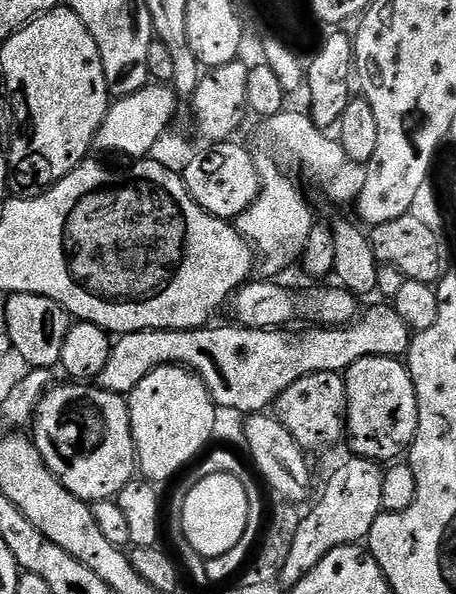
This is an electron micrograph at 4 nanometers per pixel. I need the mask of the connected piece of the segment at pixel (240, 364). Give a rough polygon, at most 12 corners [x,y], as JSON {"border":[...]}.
{"border":[[388,303],[310,332],[127,332],[97,375],[128,394],[196,372],[218,409],[261,414],[291,382],[409,351]]}

